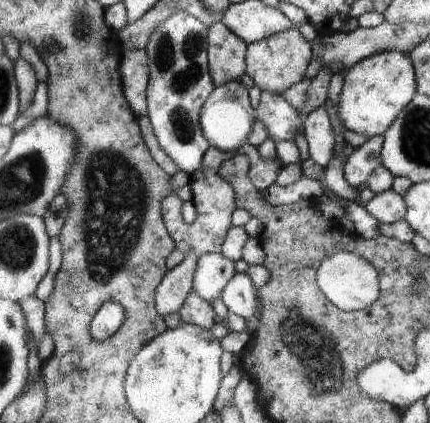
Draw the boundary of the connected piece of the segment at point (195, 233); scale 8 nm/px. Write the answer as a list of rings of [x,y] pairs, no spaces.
[[[211,147],[204,155],[202,167],[191,174],[190,188],[193,195],[191,202],[197,211],[197,218],[193,224],[184,224],[184,217],[182,217],[184,201],[178,199],[176,193],[172,193],[162,201],[163,217],[167,231],[175,241],[177,249],[180,249],[184,254],[192,251],[192,253],[198,255],[198,258],[206,255],[206,253],[222,254],[224,241],[226,241],[228,231],[233,227],[232,219],[238,207],[236,191],[221,174],[221,167],[227,160],[232,160],[237,154],[238,152],[224,152],[216,147]]]

